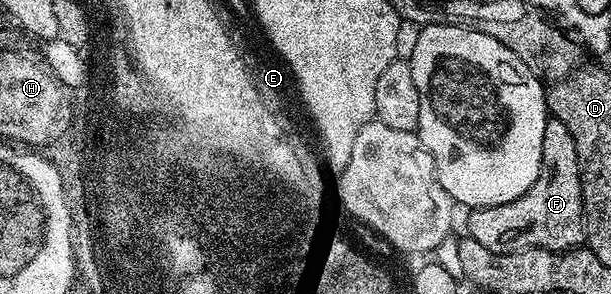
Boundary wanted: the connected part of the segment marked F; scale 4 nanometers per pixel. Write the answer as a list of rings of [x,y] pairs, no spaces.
[[[548,117],[545,128],[545,144],[541,156],[541,168],[537,180],[533,180],[533,188],[525,192],[517,200],[500,206],[481,206],[470,211],[467,218],[466,233],[477,244],[489,248],[494,254],[510,254],[513,250],[528,250],[536,246],[542,250],[574,250],[582,247],[585,242],[585,219],[583,216],[583,189],[579,175],[577,160],[577,144],[573,144],[573,136],[565,123],[555,117]]]

